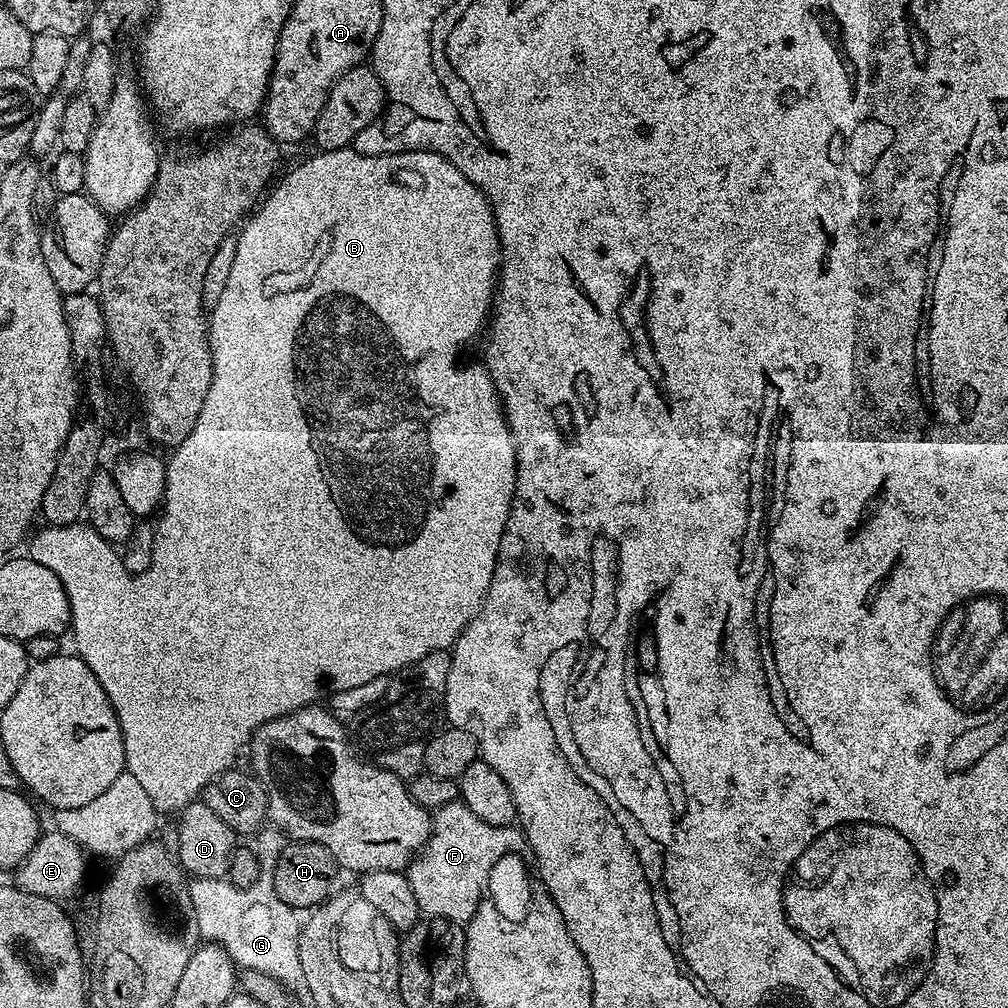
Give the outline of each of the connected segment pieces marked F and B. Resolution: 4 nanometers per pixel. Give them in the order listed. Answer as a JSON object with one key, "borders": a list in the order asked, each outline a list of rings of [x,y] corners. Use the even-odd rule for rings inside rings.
{"borders":[[[[457,798],[446,806],[435,809],[434,831],[424,851],[408,865],[406,875],[410,882],[410,890],[414,890],[414,898],[418,902],[421,913],[428,918],[446,919],[451,924],[467,925],[478,910],[481,900],[485,899],[490,870],[503,855],[512,853],[524,854],[529,851],[528,841],[524,839],[519,827],[490,826],[470,810],[464,801]]],[[[349,146],[349,147],[347,147],[347,148],[339,148],[339,149],[338,149],[338,150],[330,150],[330,151],[329,151],[329,152],[325,152],[325,151],[323,151],[323,150],[320,150],[320,151],[317,151],[317,152],[316,152],[316,153],[315,153],[315,154],[316,154],[316,155],[317,155],[317,156],[312,156],[312,157],[310,157],[310,158],[309,158],[309,160],[304,160],[304,161],[302,161],[302,162],[301,162],[301,164],[300,164],[300,165],[298,165],[298,166],[297,166],[297,168],[292,168],[292,169],[290,169],[290,170],[289,170],[289,172],[288,172],[288,173],[286,173],[286,174],[285,174],[285,176],[284,176],[284,177],[282,177],[282,176],[283,176],[283,175],[281,175],[281,176],[280,176],[280,177],[279,177],[279,179],[277,179],[277,180],[276,180],[276,181],[275,181],[275,184],[274,184],[274,187],[273,187],[273,188],[272,188],[272,189],[271,189],[271,191],[269,191],[269,192],[268,192],[268,193],[267,193],[267,195],[265,195],[265,196],[264,196],[264,197],[263,197],[263,200],[262,200],[262,203],[261,203],[261,204],[260,204],[260,205],[259,205],[259,207],[257,207],[257,208],[256,208],[256,209],[255,209],[255,211],[253,211],[253,212],[252,212],[252,213],[251,213],[251,215],[249,215],[249,216],[248,216],[248,217],[247,217],[247,219],[245,219],[245,220],[244,220],[244,221],[243,221],[243,224],[242,224],[242,227],[241,227],[241,228],[240,228],[240,229],[239,229],[239,232],[238,232],[238,235],[237,235],[237,236],[236,236],[236,241],[237,241],[237,242],[238,242],[238,250],[234,250],[234,266],[230,266],[230,282],[226,282],[226,287],[225,287],[225,288],[224,288],[224,289],[222,289],[222,295],[221,295],[221,296],[220,296],[220,297],[218,297],[218,302],[217,302],[217,303],[216,303],[216,304],[215,304],[215,305],[214,305],[214,306],[213,306],[213,307],[212,307],[212,309],[210,309],[210,319],[209,319],[209,320],[208,320],[208,345],[209,345],[209,346],[210,346],[210,350],[211,350],[211,351],[212,351],[212,381],[211,381],[211,382],[210,382],[210,390],[209,390],[209,391],[208,391],[208,393],[207,393],[207,394],[206,394],[206,402],[202,402],[202,414],[198,414],[198,422],[194,422],[194,430],[190,430],[190,434],[186,434],[186,438],[185,438],[185,439],[184,439],[184,440],[183,440],[183,441],[182,441],[182,443],[180,443],[180,444],[177,444],[177,445],[176,445],[176,447],[175,447],[175,449],[174,449],[174,451],[173,451],[173,452],[172,452],[172,453],[171,453],[171,455],[169,455],[169,456],[172,456],[172,455],[173,455],[173,456],[172,456],[172,457],[170,457],[170,458],[169,458],[169,457],[167,457],[167,460],[166,460],[166,467],[167,467],[167,470],[168,470],[168,483],[167,483],[167,484],[165,484],[165,485],[164,485],[164,499],[163,499],[163,501],[162,501],[162,511],[161,511],[161,512],[160,512],[160,513],[159,513],[159,516],[160,516],[160,515],[161,515],[161,516],[160,516],[160,525],[159,525],[159,524],[158,524],[158,523],[157,523],[157,524],[156,524],[156,525],[155,525],[155,528],[154,528],[154,529],[155,529],[155,536],[154,536],[154,538],[153,538],[153,560],[152,560],[152,565],[151,565],[151,566],[150,566],[150,568],[149,568],[149,569],[148,569],[148,570],[146,570],[146,571],[145,571],[145,572],[144,572],[144,573],[134,573],[134,574],[131,574],[131,573],[129,573],[129,572],[128,572],[128,570],[127,570],[127,568],[126,568],[126,566],[125,566],[125,565],[124,565],[124,564],[123,564],[123,562],[122,562],[122,560],[121,560],[121,553],[120,553],[120,552],[119,552],[119,551],[116,551],[116,550],[114,550],[114,548],[113,548],[113,545],[111,545],[111,544],[109,544],[109,543],[108,543],[108,541],[107,541],[107,540],[104,540],[104,539],[103,539],[103,538],[102,538],[102,534],[98,534],[98,533],[97,533],[97,532],[95,532],[95,530],[94,530],[94,529],[92,529],[92,525],[91,525],[91,524],[89,524],[89,523],[87,523],[87,522],[77,522],[77,523],[75,523],[75,524],[68,524],[68,525],[67,525],[67,526],[58,526],[58,527],[57,527],[57,528],[54,528],[54,527],[51,527],[51,526],[44,526],[44,527],[41,527],[41,529],[42,529],[42,530],[41,530],[41,532],[40,532],[40,533],[38,533],[38,534],[37,534],[37,536],[36,536],[36,537],[34,537],[34,538],[33,538],[33,540],[32,540],[32,545],[30,545],[30,546],[29,546],[29,548],[28,548],[28,549],[26,549],[26,552],[27,552],[27,555],[28,555],[28,556],[29,556],[29,557],[30,557],[30,558],[31,558],[31,560],[33,560],[33,561],[34,561],[34,562],[42,562],[42,566],[46,566],[46,570],[54,570],[54,574],[58,574],[58,578],[59,578],[59,579],[60,579],[60,581],[61,581],[61,582],[62,582],[62,586],[63,586],[63,587],[64,587],[64,589],[65,589],[65,590],[66,590],[66,598],[67,598],[67,599],[68,599],[68,601],[69,601],[69,602],[70,602],[70,614],[71,614],[71,615],[72,615],[72,622],[71,622],[71,625],[70,625],[70,633],[71,633],[71,632],[72,632],[72,640],[73,640],[73,642],[74,642],[74,643],[76,643],[76,648],[74,648],[74,652],[75,652],[75,655],[77,655],[77,656],[79,656],[79,658],[80,658],[80,660],[81,660],[81,661],[82,661],[82,662],[86,662],[86,666],[90,666],[90,670],[94,670],[94,678],[98,678],[98,682],[99,682],[99,683],[100,683],[100,685],[101,685],[101,686],[102,686],[102,690],[106,690],[106,698],[110,698],[110,706],[111,706],[111,707],[112,707],[112,709],[113,709],[113,710],[114,710],[114,714],[115,714],[115,715],[116,715],[116,717],[117,717],[117,718],[118,718],[118,726],[119,726],[119,727],[120,727],[120,728],[122,728],[122,742],[123,742],[123,743],[124,743],[124,762],[125,762],[125,765],[126,765],[126,771],[127,771],[127,772],[128,772],[128,773],[129,773],[129,774],[131,774],[131,775],[133,775],[133,776],[134,776],[134,777],[136,777],[136,778],[138,778],[138,781],[139,781],[139,784],[140,784],[140,785],[143,785],[143,789],[145,789],[145,790],[146,790],[146,793],[147,793],[147,794],[150,794],[150,799],[151,799],[151,801],[152,801],[152,803],[153,803],[153,804],[154,804],[154,806],[155,806],[155,807],[156,807],[156,810],[157,810],[157,812],[158,812],[158,813],[160,813],[160,814],[165,814],[165,812],[173,812],[173,814],[176,814],[176,813],[179,813],[179,812],[180,812],[180,811],[181,811],[181,810],[182,810],[182,809],[183,809],[183,808],[184,808],[184,807],[185,807],[185,806],[187,806],[187,805],[188,805],[188,804],[190,804],[190,803],[193,803],[193,801],[195,801],[195,800],[196,800],[196,799],[197,799],[197,797],[199,797],[199,796],[200,796],[200,795],[201,795],[201,793],[203,793],[203,790],[204,790],[204,787],[206,787],[206,786],[207,786],[207,785],[208,785],[208,784],[209,784],[209,783],[210,783],[210,782],[211,782],[211,780],[213,780],[213,779],[214,779],[214,778],[218,778],[218,777],[219,777],[219,776],[221,776],[221,774],[223,774],[223,772],[227,772],[227,771],[229,771],[229,769],[231,769],[231,768],[232,768],[232,767],[233,767],[233,765],[235,765],[235,764],[232,764],[232,763],[234,763],[234,762],[235,762],[235,760],[236,760],[236,755],[238,755],[238,754],[239,754],[239,752],[240,752],[240,751],[242,751],[242,750],[243,750],[243,748],[244,748],[244,751],[245,751],[245,749],[247,749],[247,748],[248,748],[248,747],[249,747],[249,744],[250,744],[250,741],[251,741],[251,739],[252,739],[252,735],[253,735],[253,734],[254,734],[254,733],[255,733],[255,732],[256,732],[256,731],[258,731],[258,729],[260,729],[260,727],[261,727],[261,726],[262,726],[262,725],[264,725],[264,724],[265,724],[265,723],[266,723],[266,722],[270,722],[270,721],[271,721],[271,720],[273,720],[273,719],[274,719],[274,718],[278,718],[278,717],[279,717],[279,716],[285,716],[285,715],[286,715],[286,714],[290,714],[290,713],[291,713],[291,712],[297,712],[297,711],[298,711],[298,709],[300,709],[300,708],[307,708],[307,707],[309,707],[309,706],[312,706],[312,705],[315,705],[315,704],[316,704],[316,703],[317,703],[317,702],[320,702],[320,701],[323,701],[323,700],[320,700],[320,699],[322,699],[322,698],[323,698],[323,696],[324,696],[324,695],[325,695],[325,696],[324,696],[324,699],[325,699],[325,697],[327,697],[327,696],[328,696],[328,695],[329,695],[329,694],[331,694],[331,693],[333,693],[333,692],[337,692],[337,691],[338,691],[338,690],[350,690],[350,689],[352,689],[352,687],[353,687],[353,686],[363,686],[363,685],[364,685],[364,684],[365,684],[365,682],[370,682],[370,681],[372,681],[372,679],[374,679],[374,678],[378,678],[378,677],[379,677],[379,676],[386,676],[386,677],[391,677],[391,676],[392,676],[392,675],[393,675],[393,674],[395,674],[395,673],[397,673],[397,672],[399,672],[399,671],[400,671],[400,669],[402,669],[402,668],[407,668],[407,667],[408,667],[408,665],[409,665],[409,664],[413,664],[413,663],[414,663],[414,662],[418,662],[418,661],[419,661],[419,660],[421,660],[421,659],[422,659],[422,658],[426,658],[426,654],[430,654],[430,653],[431,653],[431,652],[442,652],[442,651],[445,651],[445,650],[448,650],[448,649],[451,649],[451,647],[452,647],[452,645],[453,645],[453,644],[455,644],[455,642],[456,642],[456,640],[457,640],[457,638],[458,638],[458,637],[459,637],[459,636],[460,636],[460,635],[461,635],[461,634],[462,634],[462,630],[463,630],[463,629],[464,629],[464,628],[465,628],[465,626],[466,626],[466,625],[467,625],[467,624],[469,624],[469,623],[470,623],[470,621],[472,621],[472,620],[473,620],[473,619],[474,619],[474,617],[475,617],[475,616],[476,616],[476,612],[477,612],[477,611],[478,611],[478,609],[479,609],[479,608],[480,608],[480,603],[481,603],[481,602],[483,602],[483,601],[484,601],[484,599],[485,599],[485,598],[486,598],[486,594],[487,594],[487,593],[488,593],[488,591],[489,591],[489,590],[490,590],[490,586],[491,586],[491,585],[492,585],[492,579],[493,579],[493,578],[494,578],[494,566],[495,566],[495,565],[496,565],[496,559],[497,559],[497,558],[498,558],[498,554],[499,554],[499,553],[500,553],[500,543],[501,543],[501,542],[502,542],[502,534],[503,534],[503,533],[504,533],[504,531],[505,531],[505,530],[506,530],[506,518],[507,518],[507,517],[508,517],[508,515],[509,515],[509,514],[510,514],[510,510],[511,510],[511,509],[512,509],[512,499],[514,499],[514,497],[516,497],[516,443],[515,443],[515,442],[514,442],[514,438],[513,438],[513,437],[512,437],[512,431],[510,431],[510,430],[509,430],[509,428],[508,428],[508,422],[507,422],[507,420],[505,420],[505,418],[504,418],[504,406],[503,406],[503,404],[501,404],[501,402],[500,402],[500,395],[499,395],[499,394],[498,394],[498,393],[496,393],[496,387],[495,387],[495,386],[494,386],[494,382],[493,382],[493,381],[492,381],[492,380],[491,380],[491,378],[489,378],[489,377],[488,377],[488,370],[487,370],[487,368],[485,368],[485,367],[483,367],[483,366],[481,366],[481,365],[480,365],[480,364],[479,364],[479,363],[476,363],[476,364],[477,364],[477,365],[476,365],[476,364],[468,364],[468,365],[466,365],[466,366],[465,366],[465,368],[460,368],[460,364],[459,364],[459,362],[458,362],[458,361],[456,361],[456,355],[458,355],[458,354],[459,354],[459,352],[460,352],[460,344],[468,344],[468,343],[470,343],[470,342],[471,342],[471,340],[472,340],[472,339],[474,339],[474,338],[475,338],[475,336],[476,336],[476,335],[478,335],[478,334],[479,334],[479,332],[480,332],[480,327],[482,327],[482,326],[483,326],[483,324],[484,324],[484,327],[485,327],[485,324],[486,324],[486,321],[487,321],[487,320],[488,320],[488,319],[489,319],[489,316],[490,316],[490,313],[491,313],[491,311],[492,311],[492,306],[493,306],[493,303],[494,303],[494,293],[495,293],[495,290],[496,290],[496,285],[497,285],[497,283],[498,283],[498,273],[499,273],[499,270],[500,270],[500,261],[501,261],[501,259],[500,259],[500,235],[499,235],[499,234],[498,234],[498,230],[497,230],[497,229],[496,229],[496,219],[495,219],[495,218],[494,218],[494,214],[493,214],[493,213],[492,213],[492,207],[491,207],[491,206],[490,206],[490,202],[489,202],[489,201],[488,201],[488,197],[486,197],[486,196],[484,196],[484,195],[483,195],[483,194],[482,194],[482,190],[478,190],[478,186],[474,186],[474,182],[470,182],[470,181],[469,181],[469,180],[467,180],[467,179],[466,179],[466,178],[465,178],[465,177],[464,177],[464,176],[463,176],[463,175],[462,175],[462,173],[461,173],[461,172],[460,172],[460,171],[458,171],[458,170],[457,170],[457,169],[456,169],[456,168],[455,168],[455,166],[453,166],[453,164],[452,164],[452,163],[450,163],[450,162],[449,162],[449,160],[447,160],[447,158],[445,158],[445,156],[439,156],[439,154],[438,154],[438,153],[437,153],[437,152],[434,152],[434,151],[431,151],[431,150],[417,150],[417,151],[414,151],[414,152],[395,152],[395,153],[394,153],[394,154],[390,154],[390,155],[389,155],[389,156],[363,156],[363,155],[362,155],[362,154],[361,154],[361,153],[360,153],[360,152],[358,152],[358,151],[356,151],[356,149],[355,149],[355,147],[352,147],[352,146]]]]}

